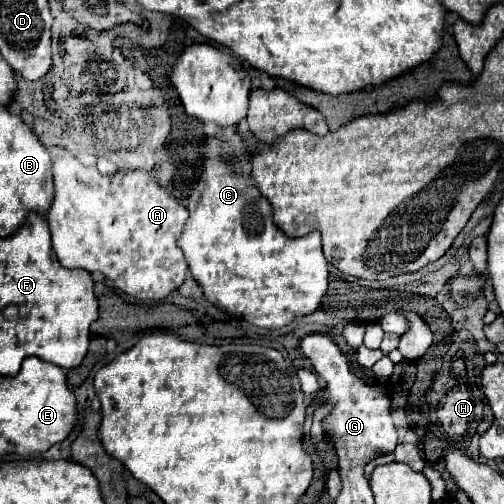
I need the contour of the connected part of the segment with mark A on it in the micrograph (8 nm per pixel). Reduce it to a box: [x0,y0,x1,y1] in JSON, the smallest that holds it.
[47,154,187,300]

